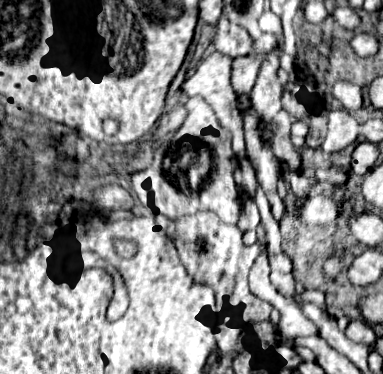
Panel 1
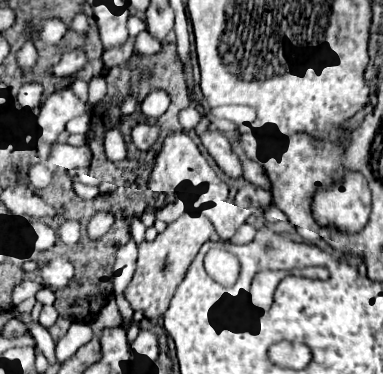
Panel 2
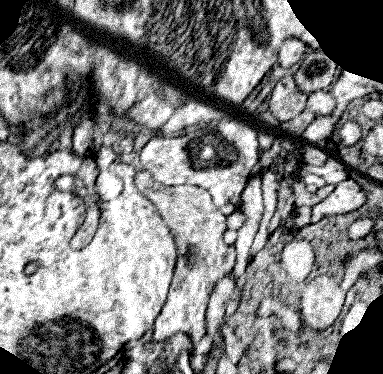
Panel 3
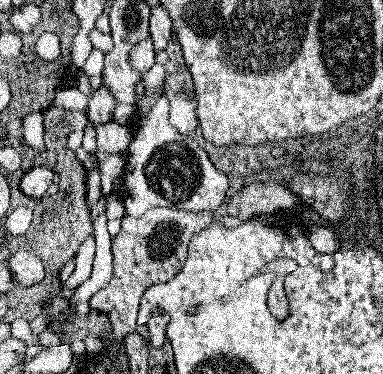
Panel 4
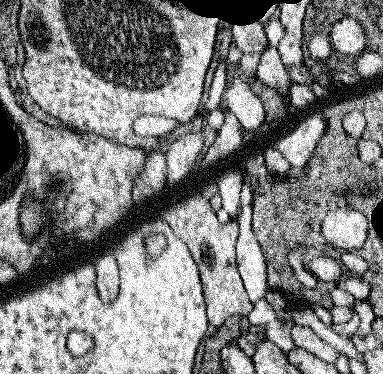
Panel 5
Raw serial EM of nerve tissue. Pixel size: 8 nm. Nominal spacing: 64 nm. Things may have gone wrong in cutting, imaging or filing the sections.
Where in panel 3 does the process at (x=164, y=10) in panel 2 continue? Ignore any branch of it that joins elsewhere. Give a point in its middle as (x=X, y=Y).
(x=286, y=102)

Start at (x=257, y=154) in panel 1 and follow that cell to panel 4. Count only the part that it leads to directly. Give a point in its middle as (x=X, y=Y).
(x=94, y=177)

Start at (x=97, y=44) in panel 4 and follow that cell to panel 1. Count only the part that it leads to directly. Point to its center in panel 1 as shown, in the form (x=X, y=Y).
(x=263, y=44)

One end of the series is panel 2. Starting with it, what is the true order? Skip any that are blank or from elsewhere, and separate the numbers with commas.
2, 5, 3, 1, 4

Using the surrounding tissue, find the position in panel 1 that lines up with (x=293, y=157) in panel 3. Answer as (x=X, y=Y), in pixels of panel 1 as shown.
(x=265, y=114)

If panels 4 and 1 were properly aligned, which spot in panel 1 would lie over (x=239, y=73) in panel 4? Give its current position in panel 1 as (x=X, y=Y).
(x=120, y=70)

